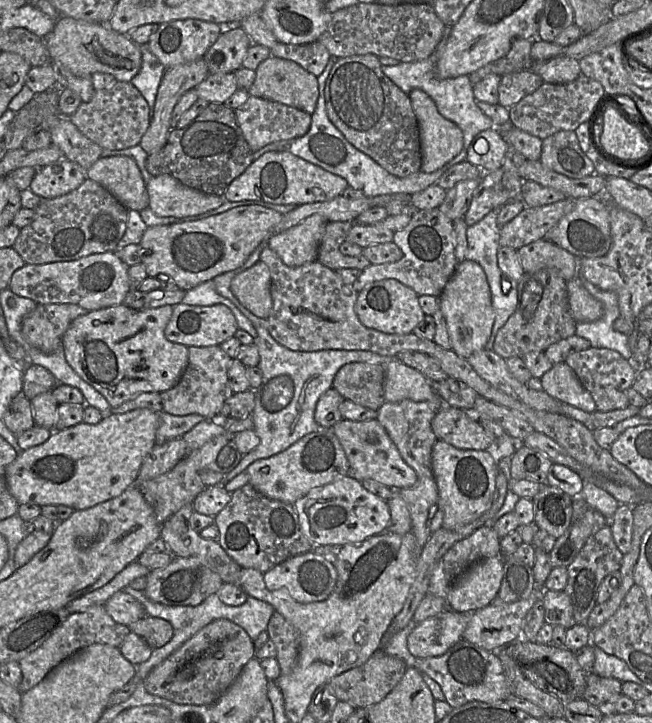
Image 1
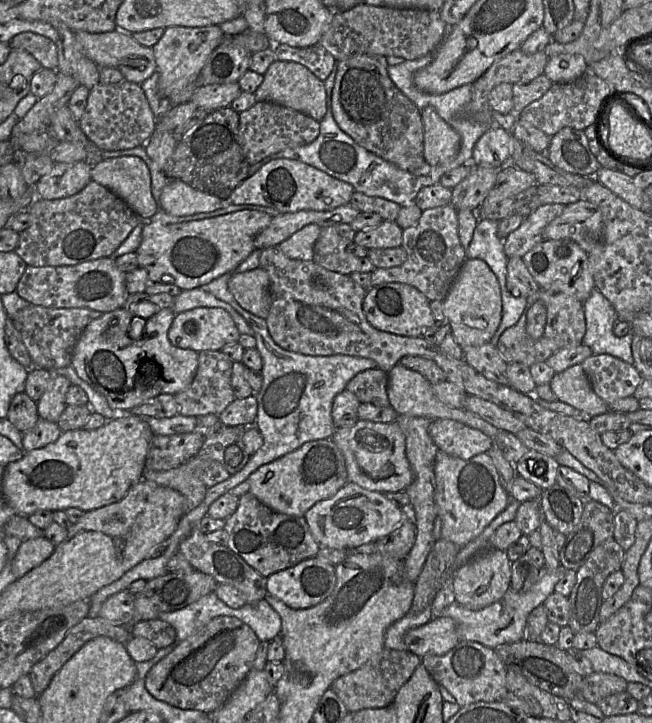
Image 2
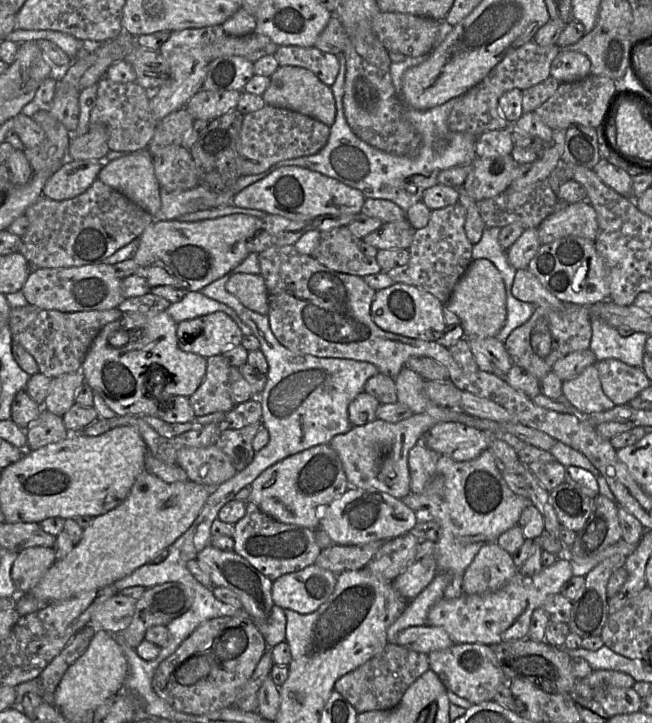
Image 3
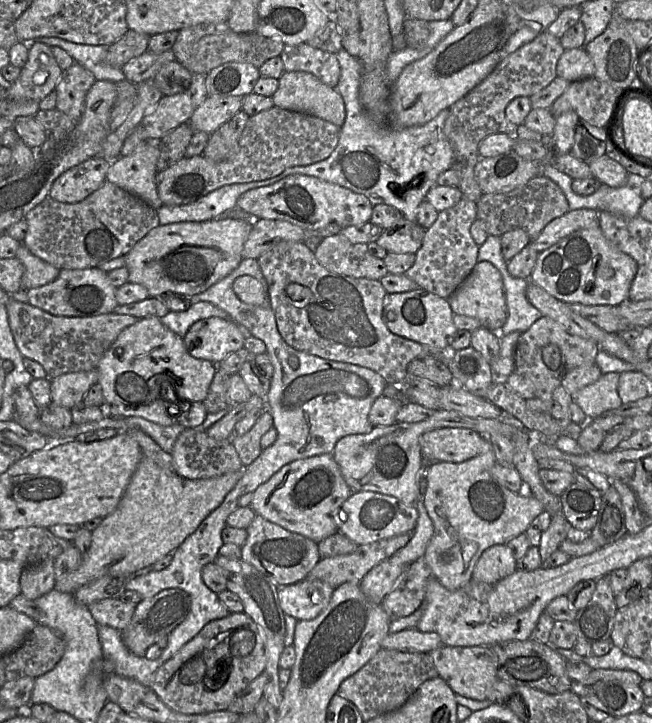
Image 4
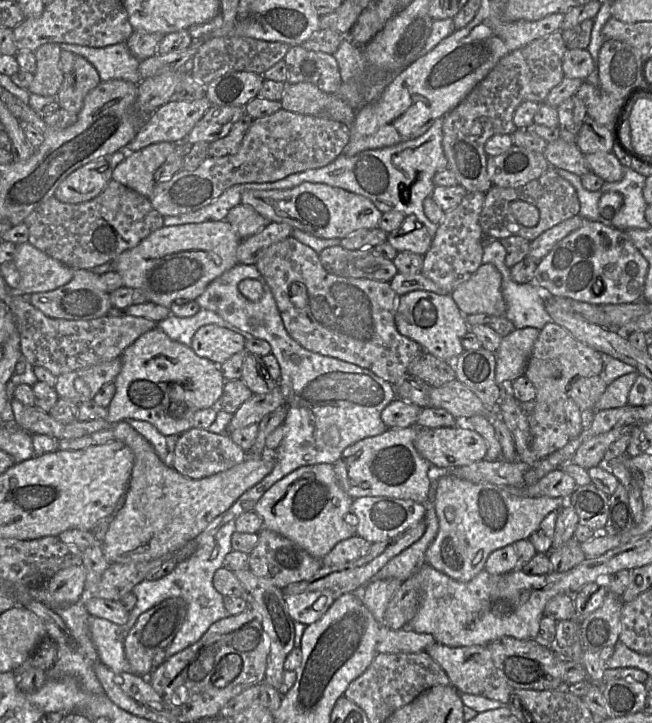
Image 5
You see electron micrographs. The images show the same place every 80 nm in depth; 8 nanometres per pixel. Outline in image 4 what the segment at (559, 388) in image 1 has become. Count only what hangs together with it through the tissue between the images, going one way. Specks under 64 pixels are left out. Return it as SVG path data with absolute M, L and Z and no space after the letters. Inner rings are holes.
M601 374L595 383L571 396L572 401L582 409L588 419L599 417L622 405L618 394L619 374Z

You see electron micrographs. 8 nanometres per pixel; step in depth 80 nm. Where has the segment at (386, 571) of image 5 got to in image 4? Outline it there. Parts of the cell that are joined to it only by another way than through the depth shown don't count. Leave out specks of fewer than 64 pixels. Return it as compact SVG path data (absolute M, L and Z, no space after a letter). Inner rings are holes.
M419 499L415 506L419 516L416 526L412 531L412 538L405 547L395 553L400 562L406 566L409 566L414 561L424 556L427 545L434 534L433 522L429 517L422 500Z

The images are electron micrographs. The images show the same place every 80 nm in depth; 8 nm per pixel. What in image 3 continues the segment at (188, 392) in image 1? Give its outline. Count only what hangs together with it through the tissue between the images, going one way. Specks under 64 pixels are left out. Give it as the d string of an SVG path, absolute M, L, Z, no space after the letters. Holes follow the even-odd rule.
M223 355L206 358L205 377L197 390L189 397L189 403L196 416L214 412L228 412L234 406L231 397L231 365Z

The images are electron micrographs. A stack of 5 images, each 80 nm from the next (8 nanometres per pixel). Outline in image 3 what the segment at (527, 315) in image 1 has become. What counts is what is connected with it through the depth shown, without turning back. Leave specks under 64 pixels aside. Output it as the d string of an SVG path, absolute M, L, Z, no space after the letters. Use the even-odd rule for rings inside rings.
M565 303L564 309L536 306L534 313L523 325L515 328L504 341L512 365L529 372L537 380L553 371L553 365L570 353L590 349L591 324L588 306Z

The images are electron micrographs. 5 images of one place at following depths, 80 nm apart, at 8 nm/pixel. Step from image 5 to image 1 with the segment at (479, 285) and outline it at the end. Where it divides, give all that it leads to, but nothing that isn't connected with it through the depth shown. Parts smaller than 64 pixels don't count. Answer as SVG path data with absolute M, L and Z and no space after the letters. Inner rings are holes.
M472 260L459 262L455 272L439 296L440 310L446 321L451 350L467 359L485 349L495 321L490 287L481 265Z

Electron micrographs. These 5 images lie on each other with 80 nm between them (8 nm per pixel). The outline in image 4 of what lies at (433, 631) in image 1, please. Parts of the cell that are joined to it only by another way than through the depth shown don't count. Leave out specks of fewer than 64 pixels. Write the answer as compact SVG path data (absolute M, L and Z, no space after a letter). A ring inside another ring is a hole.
M416 628L388 633L382 640L381 648L403 652L430 653L443 645L435 632L421 632Z

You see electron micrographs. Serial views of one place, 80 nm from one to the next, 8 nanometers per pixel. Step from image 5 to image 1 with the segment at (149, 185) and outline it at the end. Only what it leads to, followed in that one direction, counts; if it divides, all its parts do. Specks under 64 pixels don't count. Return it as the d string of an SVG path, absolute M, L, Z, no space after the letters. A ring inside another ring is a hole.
M100 157L87 169L86 178L108 190L127 210L140 212L149 207L146 181L130 157Z

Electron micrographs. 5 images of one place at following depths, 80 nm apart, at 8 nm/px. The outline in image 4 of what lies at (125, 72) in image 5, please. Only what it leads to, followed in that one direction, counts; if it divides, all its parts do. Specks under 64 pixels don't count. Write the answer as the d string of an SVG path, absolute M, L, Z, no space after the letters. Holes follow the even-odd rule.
M40 37L35 41L65 50L74 62L91 71L98 81L106 80L116 83L125 80L122 67L114 67L106 63L109 45L78 44L56 37Z

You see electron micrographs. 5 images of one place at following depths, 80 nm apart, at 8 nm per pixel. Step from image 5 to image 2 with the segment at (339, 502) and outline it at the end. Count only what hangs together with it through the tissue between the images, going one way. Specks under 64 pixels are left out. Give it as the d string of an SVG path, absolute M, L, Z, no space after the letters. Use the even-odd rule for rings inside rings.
M331 438L304 443L298 449L259 467L248 478L250 491L261 503L273 511L296 517L305 513L316 503L333 497L347 482L344 457Z

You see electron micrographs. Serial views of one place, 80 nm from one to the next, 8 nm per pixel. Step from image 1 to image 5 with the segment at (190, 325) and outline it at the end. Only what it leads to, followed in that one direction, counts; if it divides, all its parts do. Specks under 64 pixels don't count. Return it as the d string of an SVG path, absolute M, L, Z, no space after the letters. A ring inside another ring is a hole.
M208 324L195 332L190 348L199 357L221 365L245 349L245 338L228 328Z

